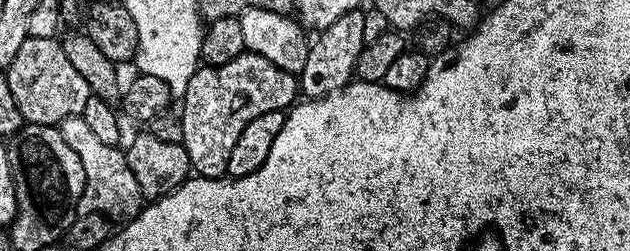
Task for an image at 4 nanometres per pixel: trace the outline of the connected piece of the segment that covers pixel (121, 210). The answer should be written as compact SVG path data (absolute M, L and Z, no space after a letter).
M83 116L61 121L58 128L62 139L66 139L66 143L74 147L74 153L78 155L78 159L82 159L82 171L86 171L84 190L76 204L77 214L100 213L116 223L133 221L144 208L146 198L138 187L138 179L134 179L134 171L130 171L125 150L110 143L102 143L102 139L97 139L91 133Z

